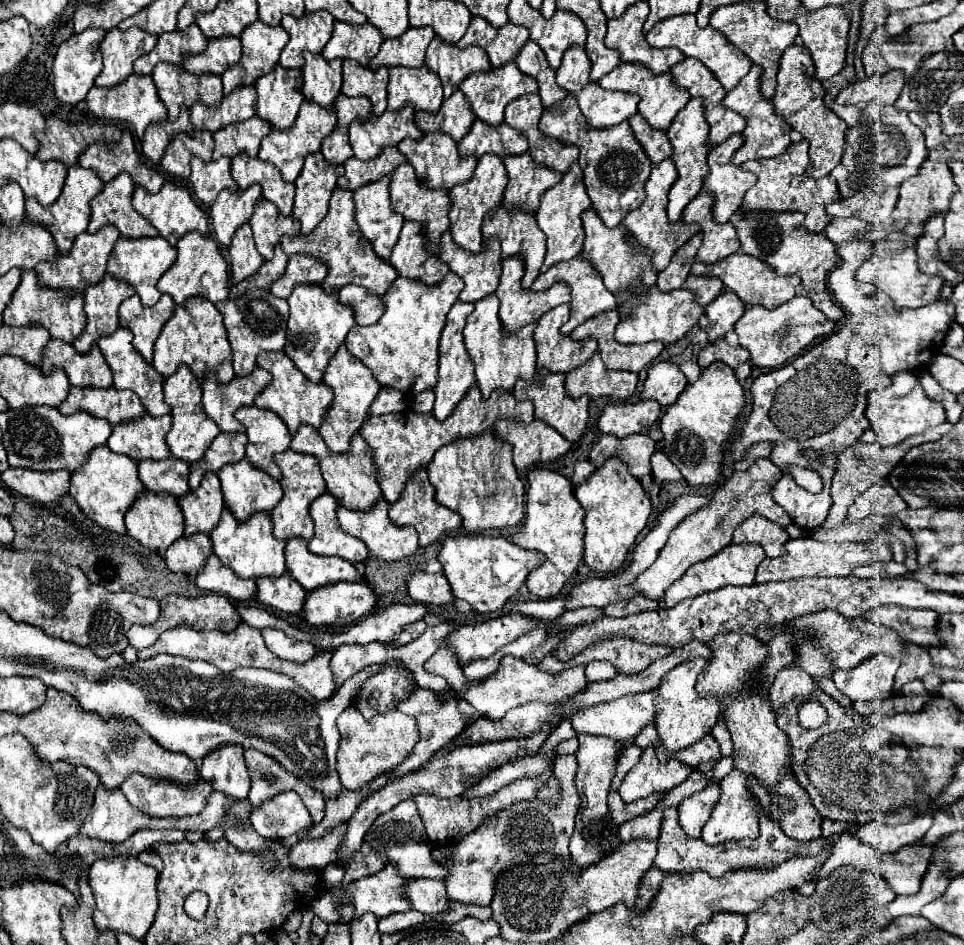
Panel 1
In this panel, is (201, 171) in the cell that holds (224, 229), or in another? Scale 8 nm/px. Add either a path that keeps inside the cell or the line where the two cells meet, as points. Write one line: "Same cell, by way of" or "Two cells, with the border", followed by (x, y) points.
Two cells, with the border (210, 207), (221, 190), (228, 188), (236, 192), (236, 189), (239, 189)

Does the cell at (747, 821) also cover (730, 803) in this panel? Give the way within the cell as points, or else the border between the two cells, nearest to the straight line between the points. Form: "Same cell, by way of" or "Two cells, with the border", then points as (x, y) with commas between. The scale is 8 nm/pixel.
Same cell, by way of (745, 822)

